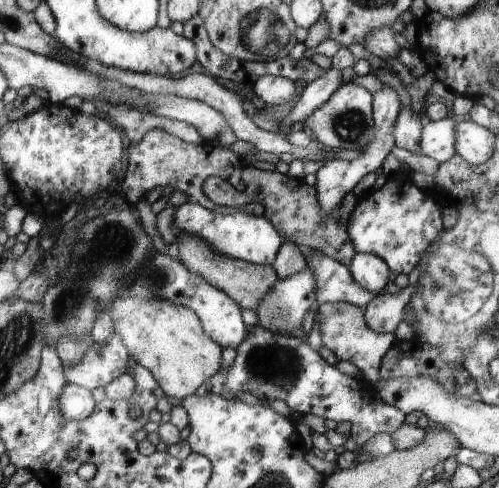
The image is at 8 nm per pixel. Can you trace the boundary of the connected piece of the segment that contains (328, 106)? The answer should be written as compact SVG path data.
M355 80L345 82L300 128L313 138L314 145L334 151L354 149L360 152L373 139L372 96Z

